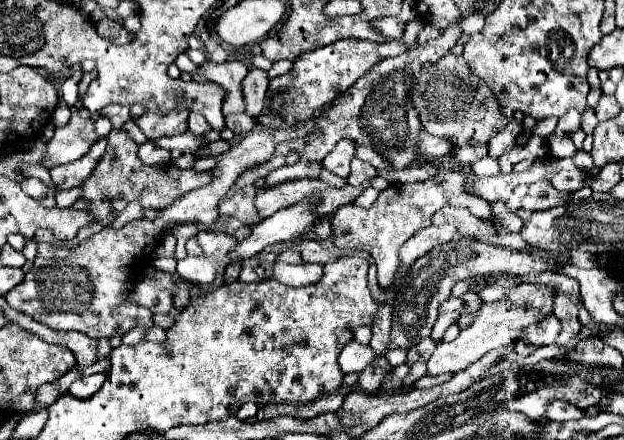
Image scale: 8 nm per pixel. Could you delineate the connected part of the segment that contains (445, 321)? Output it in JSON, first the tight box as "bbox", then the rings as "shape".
{"bbox":[430,312,458,343],"shape":[[[448,312],[444,314],[439,314],[437,321],[433,327],[432,334],[430,335],[431,339],[436,343],[440,343],[446,329],[455,322],[458,318],[458,312]]]}

